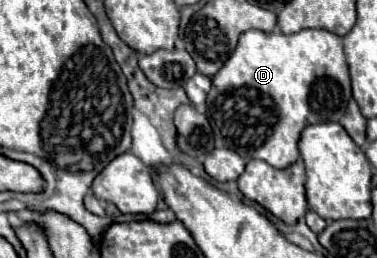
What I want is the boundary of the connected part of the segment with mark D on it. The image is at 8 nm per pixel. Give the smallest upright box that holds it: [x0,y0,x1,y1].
[207,29,349,169]

